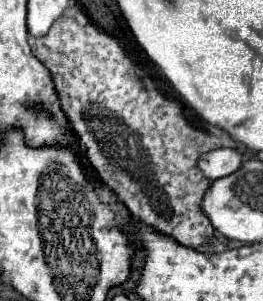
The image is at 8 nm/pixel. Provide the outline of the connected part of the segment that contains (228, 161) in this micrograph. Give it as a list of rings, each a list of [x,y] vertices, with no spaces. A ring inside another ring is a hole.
[[[218,148],[198,158],[198,168],[210,180],[218,180],[232,174],[234,170],[240,168],[240,164],[242,164],[242,154],[234,148]]]

